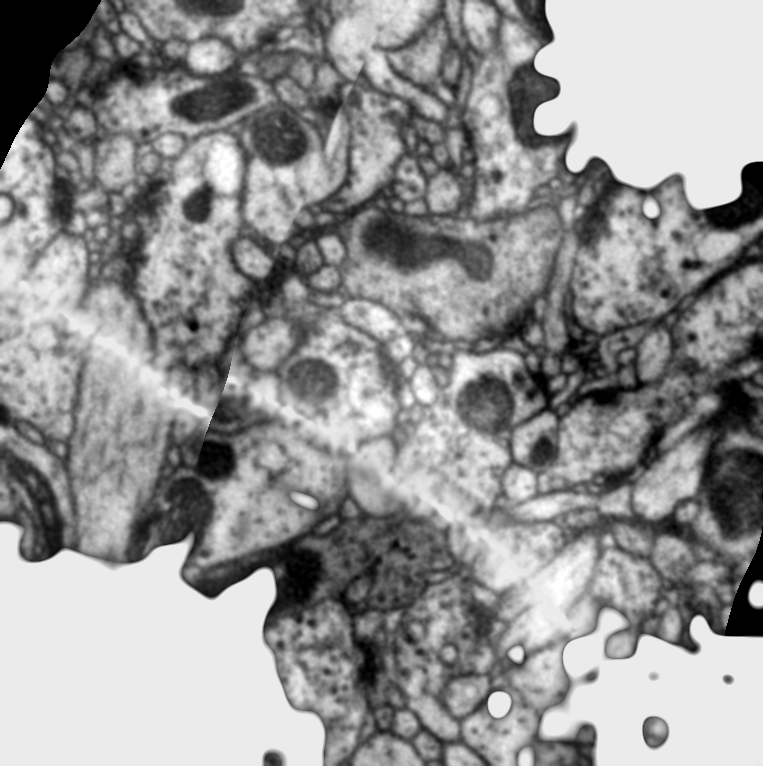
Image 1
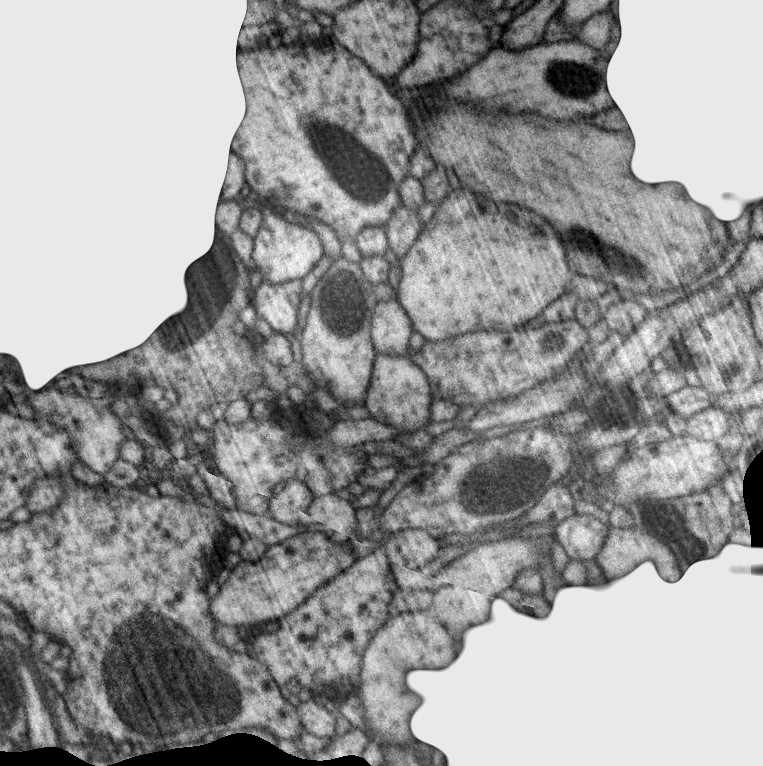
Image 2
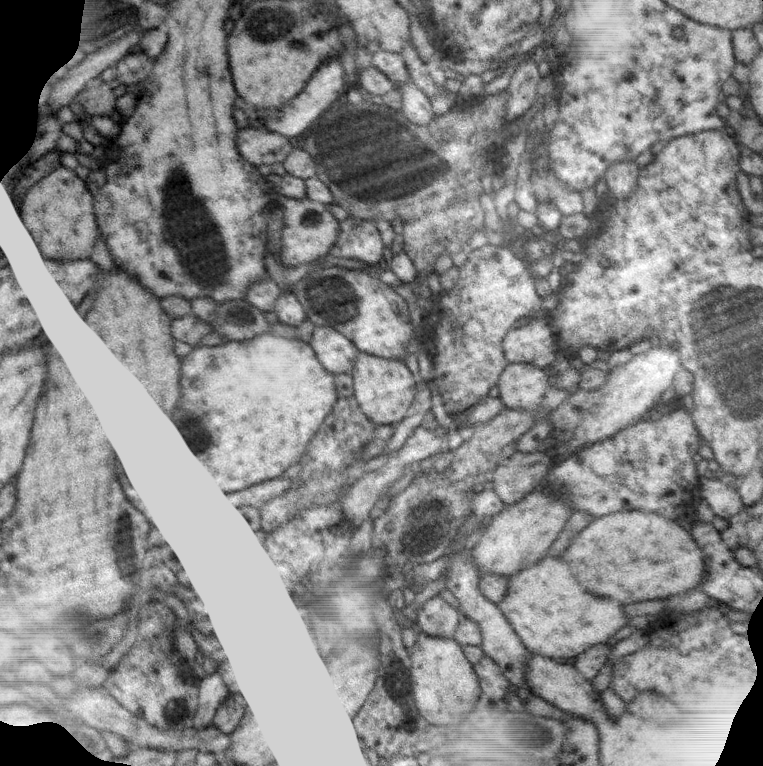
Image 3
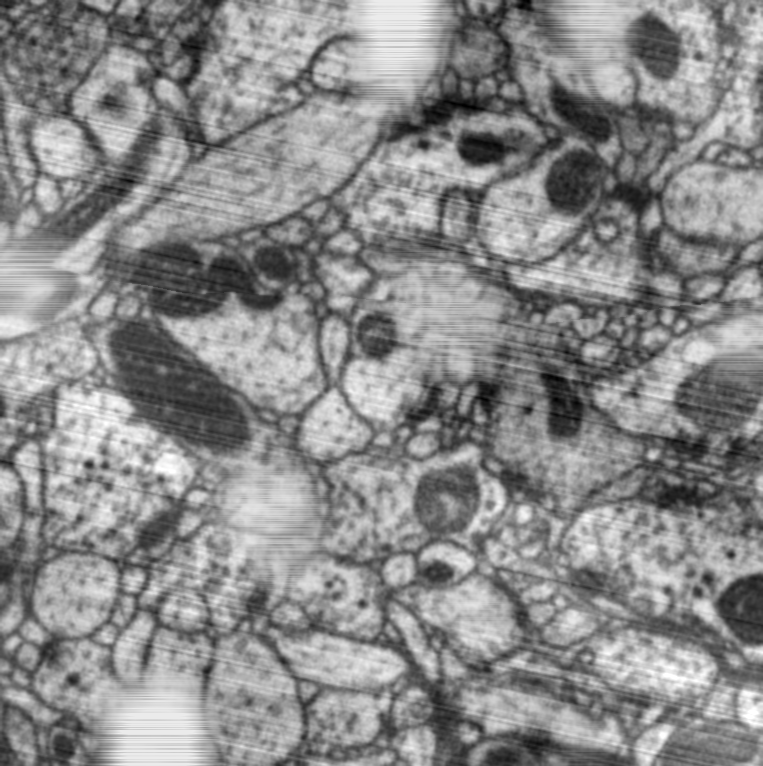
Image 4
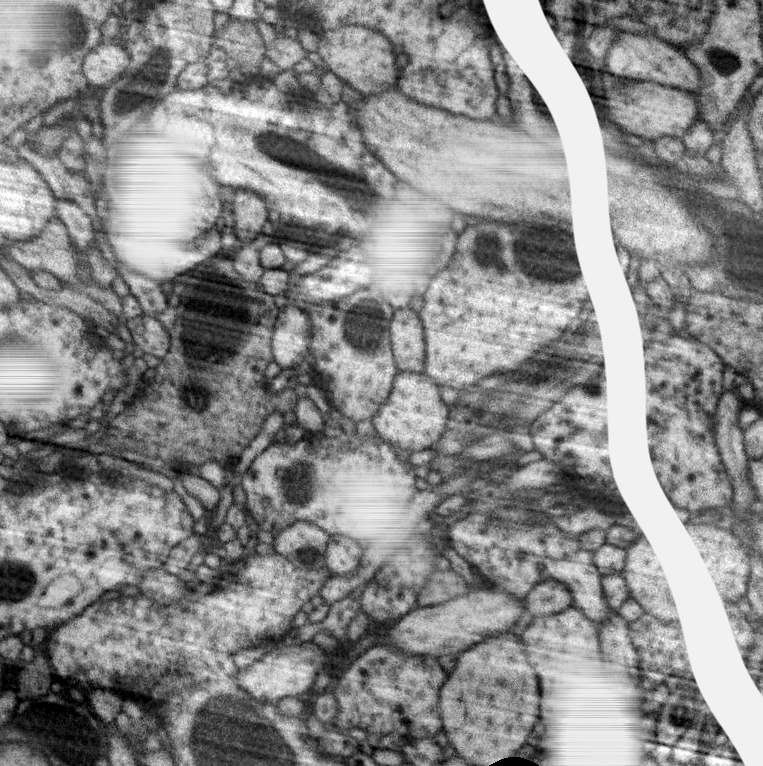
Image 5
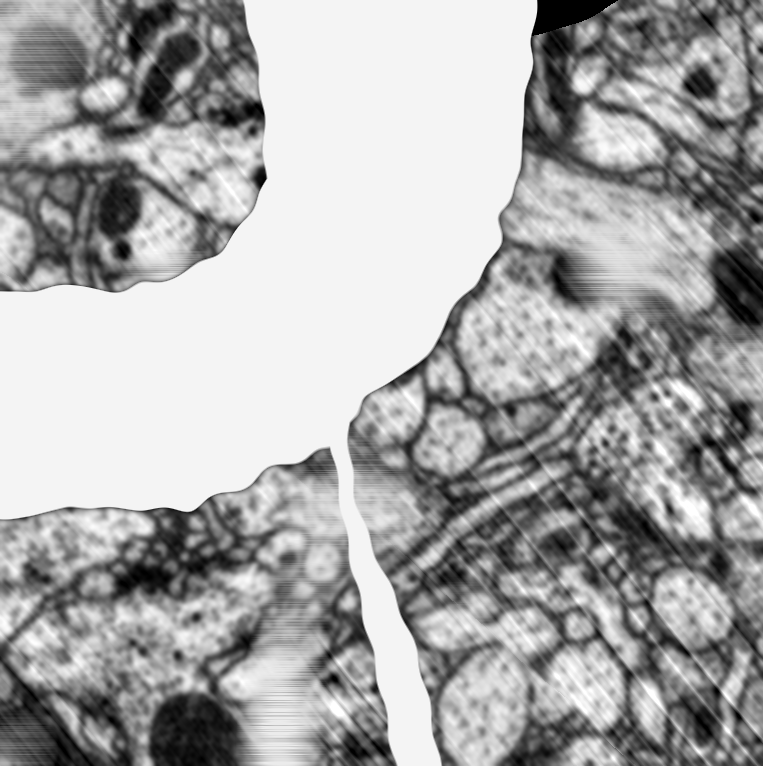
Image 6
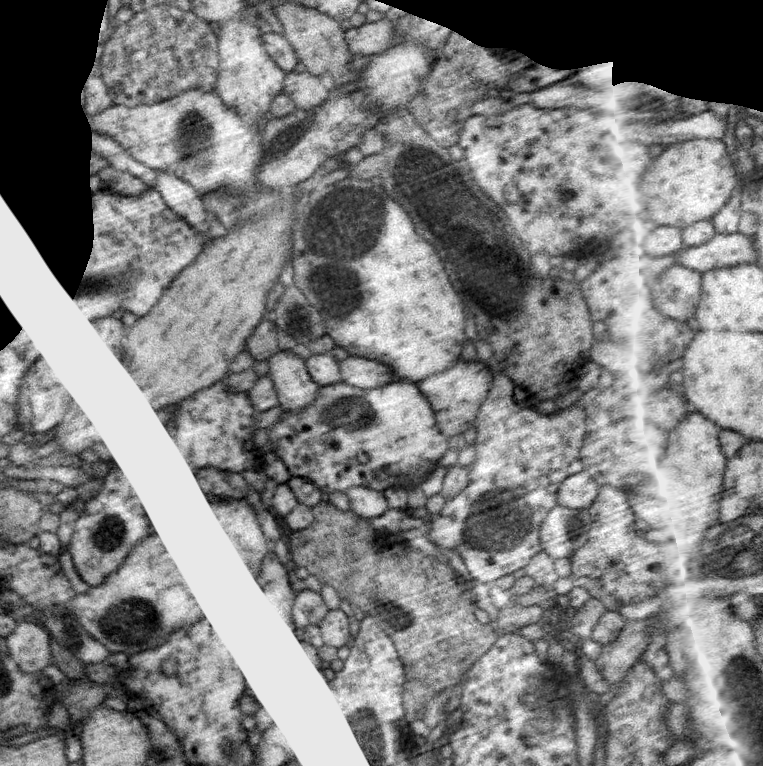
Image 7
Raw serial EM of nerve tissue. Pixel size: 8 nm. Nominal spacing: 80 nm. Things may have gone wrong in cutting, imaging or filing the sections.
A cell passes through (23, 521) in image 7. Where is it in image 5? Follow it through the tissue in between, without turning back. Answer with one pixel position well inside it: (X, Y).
(242, 40)

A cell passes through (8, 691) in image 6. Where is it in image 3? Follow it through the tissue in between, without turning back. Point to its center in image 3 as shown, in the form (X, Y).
(755, 135)

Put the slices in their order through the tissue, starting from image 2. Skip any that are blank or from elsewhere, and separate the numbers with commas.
2, 3, 6, 5, 1, 4, 7

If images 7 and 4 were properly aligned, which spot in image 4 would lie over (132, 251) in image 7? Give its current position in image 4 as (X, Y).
(240, 74)

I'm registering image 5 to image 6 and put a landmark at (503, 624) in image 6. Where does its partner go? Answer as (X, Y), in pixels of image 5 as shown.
(471, 600)

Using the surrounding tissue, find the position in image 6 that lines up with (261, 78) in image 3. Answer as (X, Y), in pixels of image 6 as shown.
(163, 229)

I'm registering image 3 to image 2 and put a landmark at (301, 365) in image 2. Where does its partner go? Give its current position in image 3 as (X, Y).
(402, 292)

